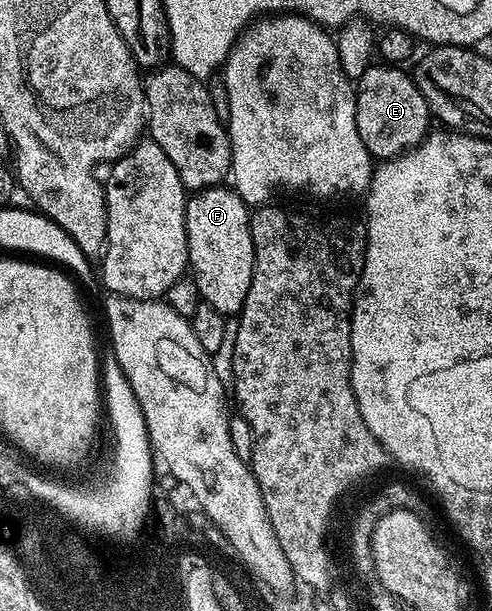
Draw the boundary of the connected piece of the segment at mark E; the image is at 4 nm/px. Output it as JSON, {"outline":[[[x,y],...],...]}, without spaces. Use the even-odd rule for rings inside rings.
{"outline":[[[372,64],[362,78],[357,79],[356,128],[371,159],[399,158],[419,146],[431,129],[432,115],[428,104],[413,77],[404,71],[389,64]]]}

